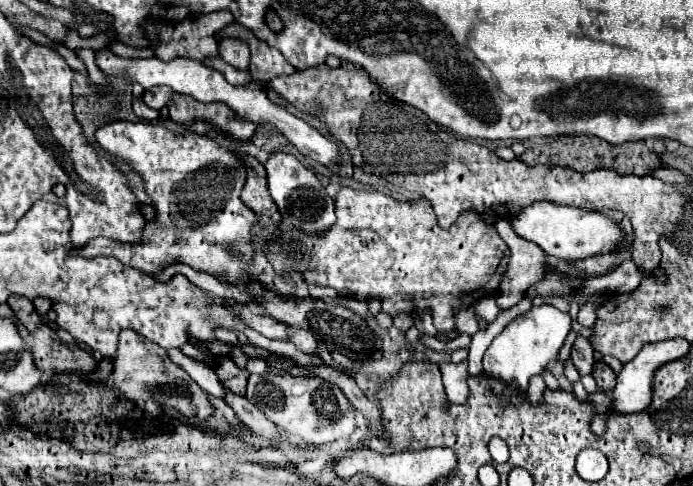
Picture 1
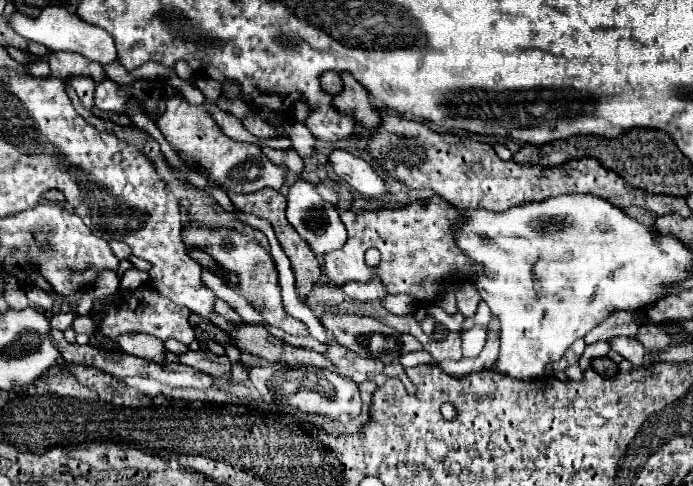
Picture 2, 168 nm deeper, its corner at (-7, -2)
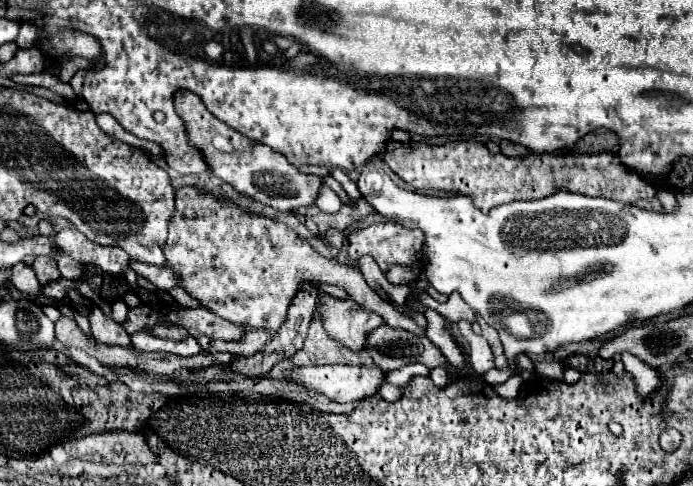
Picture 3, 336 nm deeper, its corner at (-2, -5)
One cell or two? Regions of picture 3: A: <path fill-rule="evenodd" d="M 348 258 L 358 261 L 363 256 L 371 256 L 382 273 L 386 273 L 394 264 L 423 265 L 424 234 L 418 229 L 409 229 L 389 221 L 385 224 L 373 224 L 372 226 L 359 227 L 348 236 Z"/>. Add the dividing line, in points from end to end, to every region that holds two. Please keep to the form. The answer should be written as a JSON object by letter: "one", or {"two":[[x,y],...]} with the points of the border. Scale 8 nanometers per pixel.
{"A":"one"}

